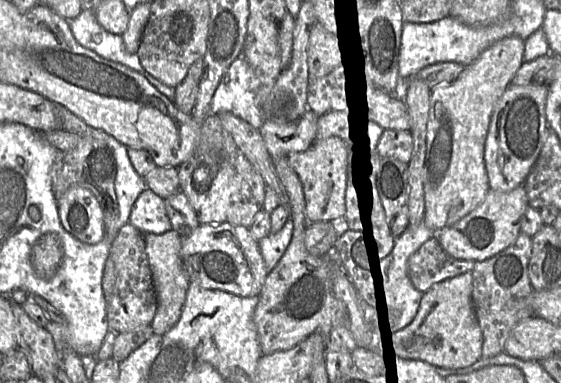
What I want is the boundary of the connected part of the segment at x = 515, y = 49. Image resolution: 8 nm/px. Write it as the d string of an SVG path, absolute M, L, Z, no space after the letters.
M517 36L506 37L489 48L452 82L440 85L431 92L427 124L426 194L427 225L436 233L449 227L480 205L490 190L485 165L485 142L491 116L496 103L511 84L525 62L525 40Z

